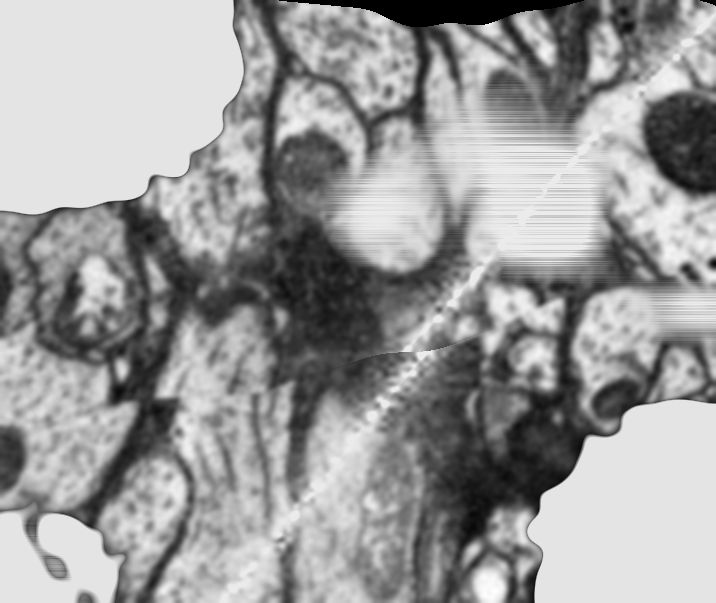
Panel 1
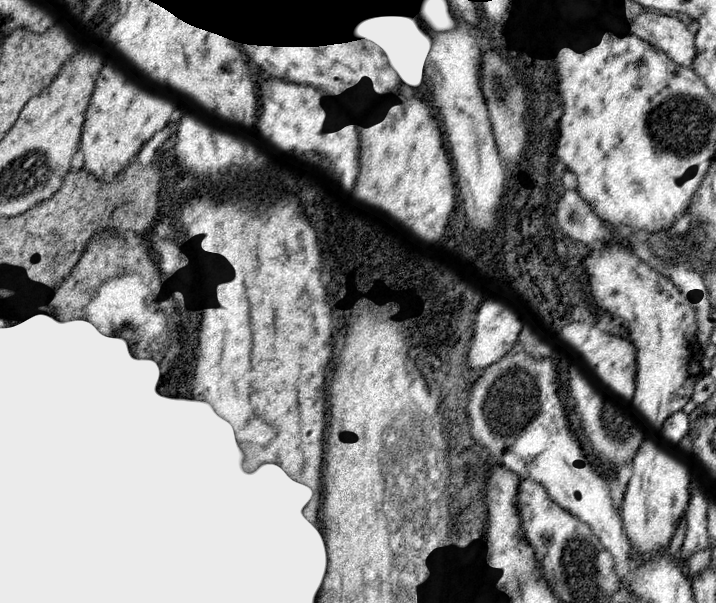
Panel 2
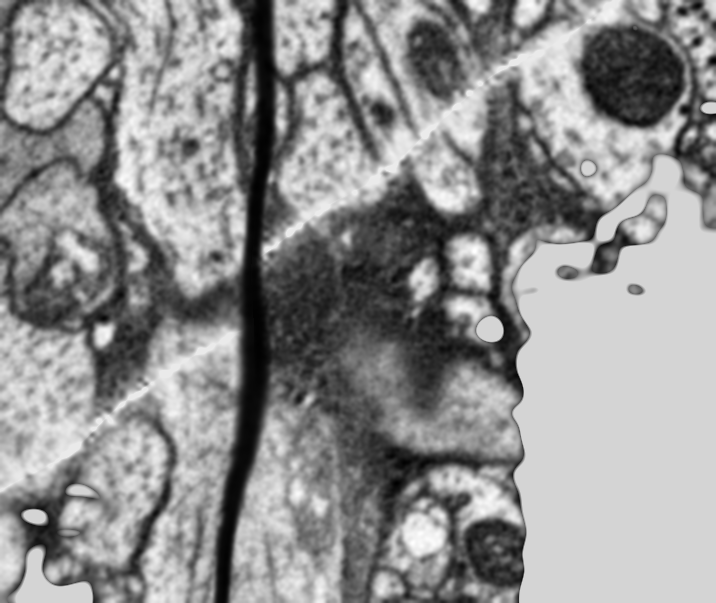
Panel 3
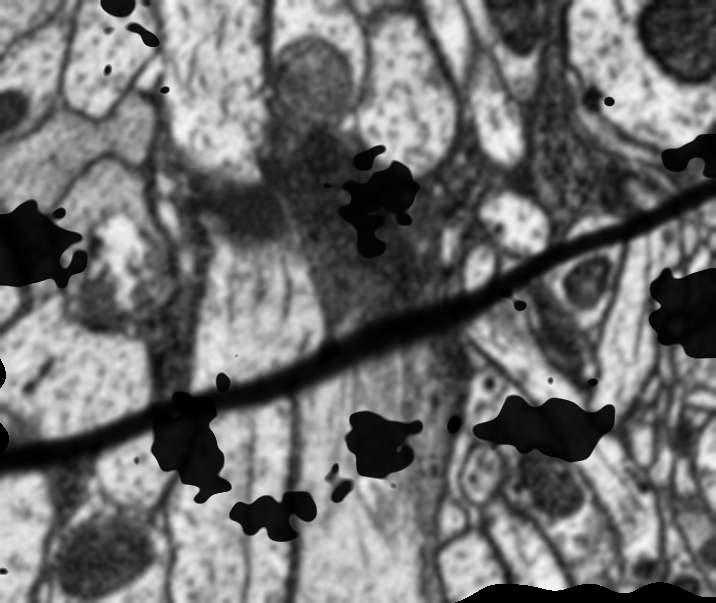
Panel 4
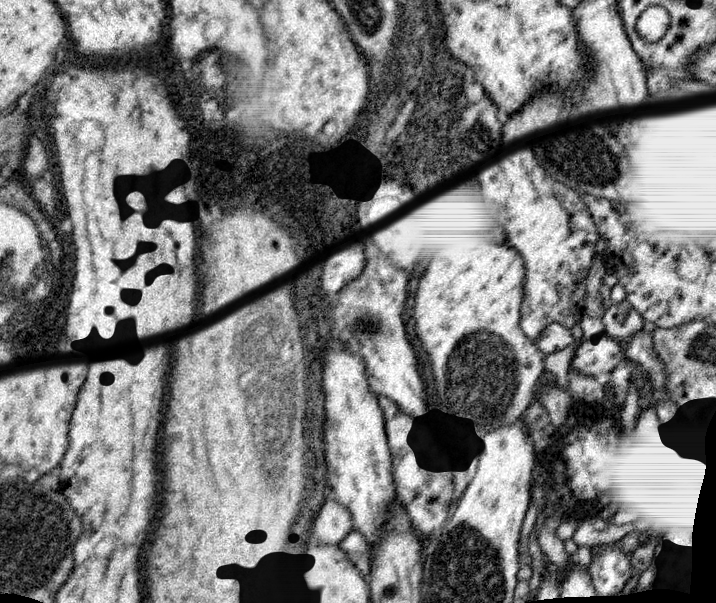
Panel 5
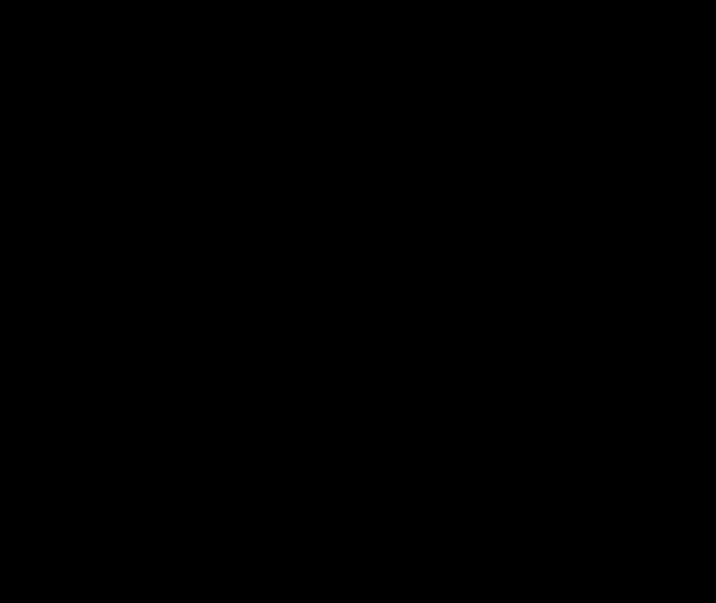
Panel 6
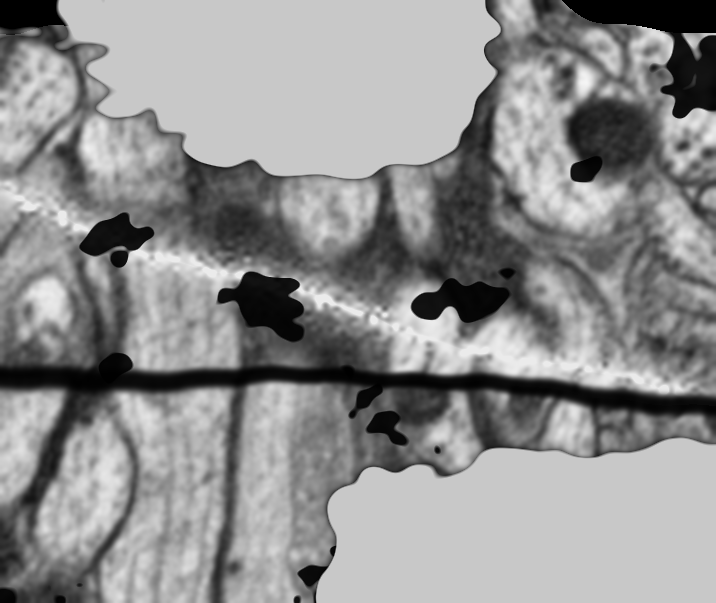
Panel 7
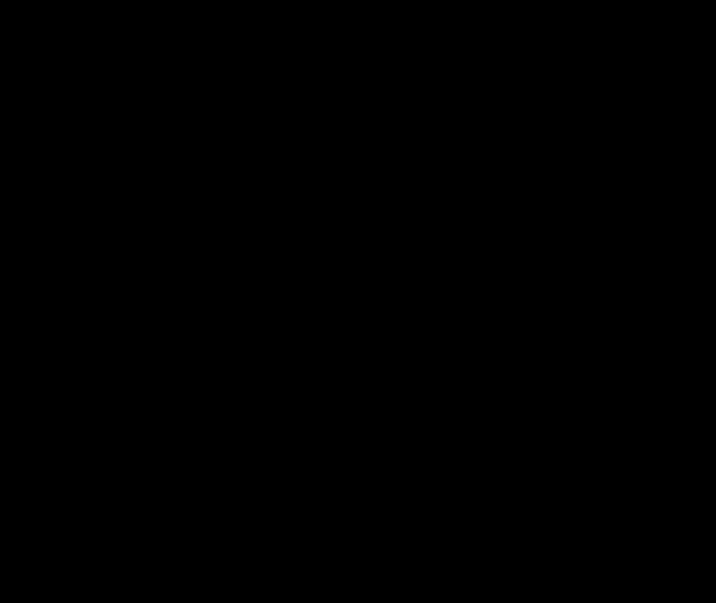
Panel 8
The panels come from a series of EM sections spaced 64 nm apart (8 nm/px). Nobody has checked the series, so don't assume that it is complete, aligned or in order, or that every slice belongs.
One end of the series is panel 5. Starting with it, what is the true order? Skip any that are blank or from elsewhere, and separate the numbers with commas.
5, 2, 7, 4, 1, 3

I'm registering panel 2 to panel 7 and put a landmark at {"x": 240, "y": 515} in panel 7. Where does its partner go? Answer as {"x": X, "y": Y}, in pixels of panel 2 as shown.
{"x": 336, "y": 540}

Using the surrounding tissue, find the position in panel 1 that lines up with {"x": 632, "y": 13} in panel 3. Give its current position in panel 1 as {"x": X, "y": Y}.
{"x": 697, "y": 83}

